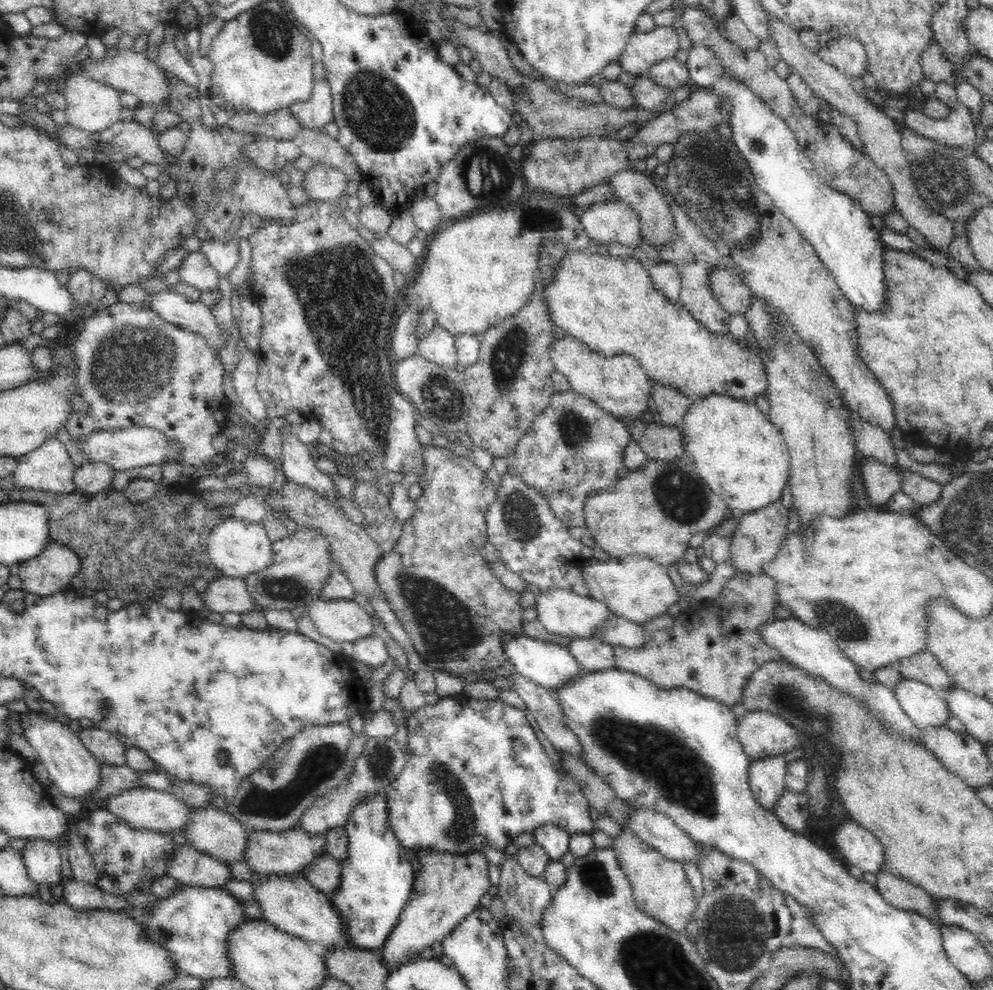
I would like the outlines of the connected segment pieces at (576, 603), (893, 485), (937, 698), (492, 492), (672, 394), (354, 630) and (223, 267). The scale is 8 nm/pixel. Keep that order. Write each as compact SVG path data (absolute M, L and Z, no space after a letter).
M552 589L548 593L535 591L536 603L533 608L536 609L538 622L546 628L548 633L569 636L571 639L574 637L587 639L596 633L596 628L602 626L602 622L606 622L613 616L613 611L610 611L606 604L568 590Z
M874 457L861 460L861 478L864 479L866 500L872 506L886 503L893 494L901 491L901 472Z
M902 679L893 693L918 727L942 726L952 716L944 696L924 683Z
M424 445L423 447L423 472L419 475L418 483L422 488L422 495L420 498L415 500L416 505L416 511L413 513L413 516L411 519L408 519L408 521L403 522L402 526L402 536L400 536L400 539L398 542L396 542L396 545L394 545L394 548L388 553L385 554L385 557L382 558L381 562L377 566L377 582L380 584L382 591L386 591L386 601L388 602L388 605L390 605L390 609L395 612L396 616L399 618L401 624L403 625L404 630L407 632L411 642L413 643L414 648L418 650L418 654L428 662L428 666L430 668L442 668L442 670L448 670L450 674L454 674L454 676L464 676L466 680L470 681L476 681L476 680L482 680L478 679L478 676L482 676L482 674L486 674L486 672L490 672L490 670L496 670L502 662L504 662L504 646L506 641L512 640L513 637L521 636L522 633L522 623L526 620L522 619L522 612L524 609L520 606L520 599L522 594L519 592L512 592L512 590L506 590L494 576L492 576L492 570L486 566L486 560L480 556L480 546L486 542L486 540L489 540L488 532L487 532L487 525L486 525L486 513L489 512L490 506L492 506L493 502L497 500L497 486L494 485L494 483L488 478L486 475L486 472L484 472L481 468L478 468L472 461L470 461L468 458L460 455L456 455L448 448L442 448L437 447L435 445Z
M650 378L652 385L652 397L659 410L662 422L670 426L680 426L683 422L683 416L693 405L691 399L686 398L685 394L679 390L670 390L665 386L658 384L658 381Z
M320 597L302 611L309 615L322 636L346 646L374 635L370 614L352 599L327 602Z
M204 235L199 252L206 255L220 275L227 276L239 261L238 240L222 243L217 238Z

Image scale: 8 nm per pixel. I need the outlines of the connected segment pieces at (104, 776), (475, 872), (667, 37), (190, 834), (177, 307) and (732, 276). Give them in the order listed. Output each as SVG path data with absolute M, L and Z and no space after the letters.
M127 764L122 766L101 766L100 788L94 792L93 800L109 798L128 790L140 787L139 774L137 770L130 768Z
M426 849L415 851L418 853L420 870L414 876L412 897L402 910L396 928L381 946L381 959L388 963L388 969L392 970L402 963L406 955L425 950L434 942L442 941L463 919L477 910L480 898L492 885L488 880L488 862L481 851L462 856L427 852Z
M656 26L652 32L635 30L617 61L622 73L638 76L647 73L654 64L676 56L678 48L678 36L672 26Z
M212 805L195 809L190 828L184 830L192 847L212 858L233 863L246 862L246 848L250 831L227 811Z
M176 290L156 292L142 305L150 306L157 311L166 322L171 322L183 330L202 336L208 346L222 350L225 337L210 307L200 301L189 302Z
M716 268L712 270L710 287L723 307L730 314L743 314L756 297L742 277L733 270Z

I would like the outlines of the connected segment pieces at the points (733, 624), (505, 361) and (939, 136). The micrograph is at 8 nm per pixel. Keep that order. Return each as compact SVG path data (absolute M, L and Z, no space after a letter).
M737 572L726 581L721 594L709 601L706 605L687 609L682 615L676 617L669 613L652 620L640 623L645 629L647 641L645 646L636 648L624 648L614 646L613 653L616 664L615 669L629 671L644 677L653 683L654 686L662 687L686 687L697 691L706 698L717 699L728 706L737 704L741 700L742 691L748 680L764 669L769 663L782 663L786 661L781 655L781 651L766 643L762 637L760 626L765 626L768 622L778 620L774 609L778 606L778 585L774 578L768 575L750 575L744 572Z
M544 242L544 248L540 250L539 265L536 282L536 292L532 293L528 302L516 314L506 318L504 322L496 324L479 336L480 350L478 360L467 366L462 372L465 388L467 388L472 404L469 410L469 419L466 432L472 438L473 446L488 451L493 457L505 457L510 454L518 441L528 432L540 414L548 406L551 396L555 393L552 383L552 372L555 370L550 348L554 342L554 321L550 306L546 301L546 288L556 277L556 270L560 268L562 257L567 253L566 246L559 242Z
M960 105L946 118L932 119L920 110L905 108L905 127L954 149L962 149L968 154L975 154L973 142L976 139L976 126L972 123L970 111Z

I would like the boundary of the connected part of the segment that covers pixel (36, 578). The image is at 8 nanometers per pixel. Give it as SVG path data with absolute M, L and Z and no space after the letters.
M52 541L46 546L44 553L34 558L33 561L22 562L20 566L15 567L15 570L21 578L24 591L34 594L36 597L50 598L54 594L65 593L74 589L72 580L78 576L82 565L77 552L63 546L61 543Z

